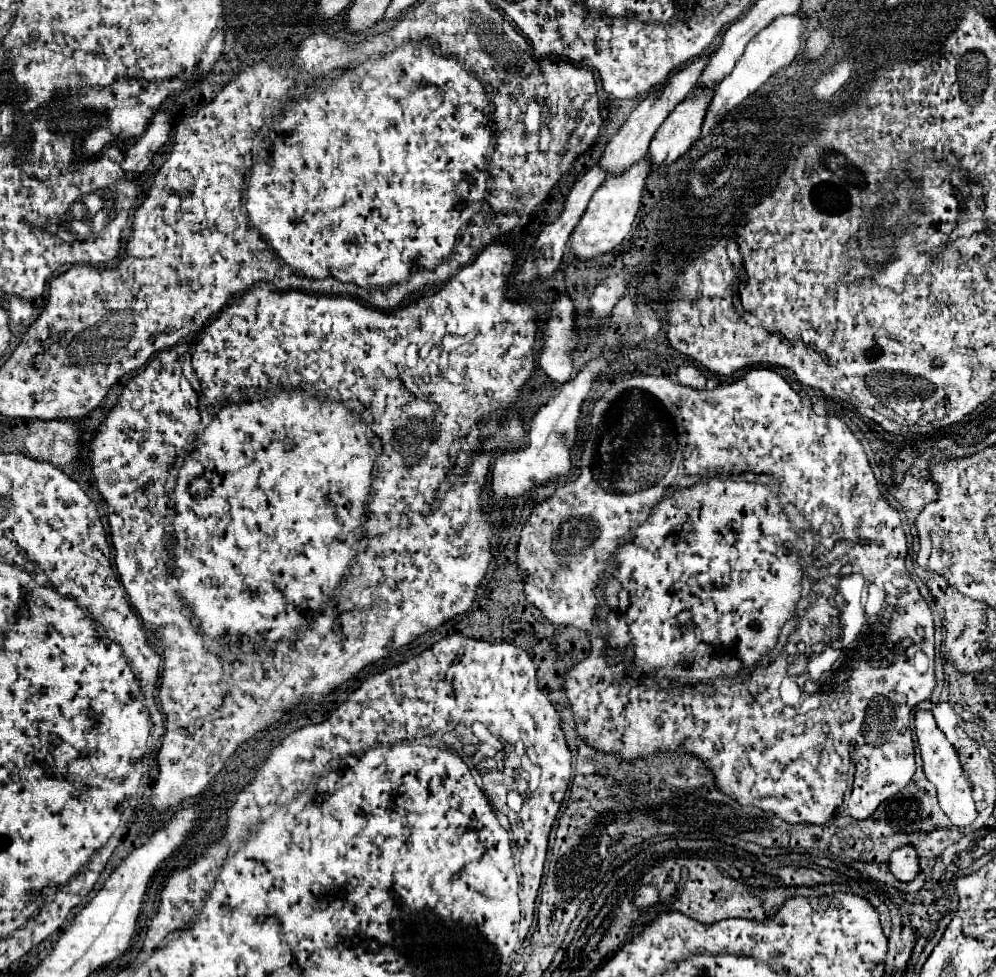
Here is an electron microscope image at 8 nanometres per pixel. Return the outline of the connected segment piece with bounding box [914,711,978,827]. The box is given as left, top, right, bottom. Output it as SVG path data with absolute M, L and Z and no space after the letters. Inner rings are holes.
M918 711L916 713L916 729L914 731L916 731L916 737L918 737L918 747L920 747L922 761L924 761L924 773L928 777L928 781L934 783L934 787L938 791L940 807L944 809L944 813L948 815L952 825L956 825L956 827L972 825L972 821L978 815L976 807L974 807L974 799L972 799L972 787L962 775L962 765L956 757L956 751L948 743L946 735L938 729L930 711Z

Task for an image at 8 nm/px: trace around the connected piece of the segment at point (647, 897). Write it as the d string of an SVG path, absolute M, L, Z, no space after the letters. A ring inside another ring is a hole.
M642 885L634 893L634 907L648 909L648 905L660 905L658 887L656 885Z

